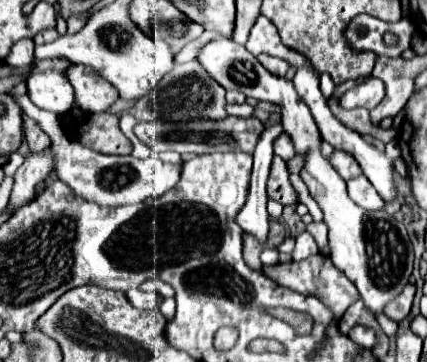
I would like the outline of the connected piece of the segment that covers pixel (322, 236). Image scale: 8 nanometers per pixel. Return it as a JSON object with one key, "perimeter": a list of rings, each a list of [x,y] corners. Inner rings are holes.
{"perimeter":[[[322,221],[322,223],[310,223],[308,227],[306,227],[312,235],[314,235],[314,239],[316,239],[316,243],[318,243],[318,247],[322,249],[324,245],[326,245],[326,241],[328,241],[328,231],[326,231],[326,223]]]}

